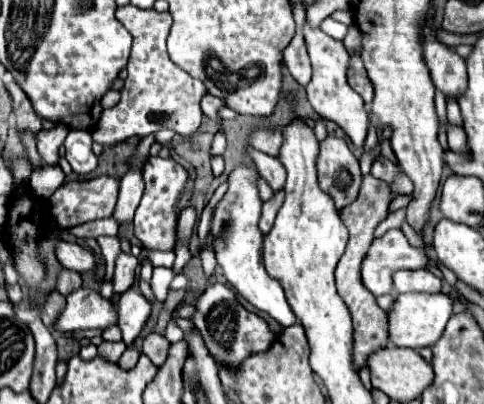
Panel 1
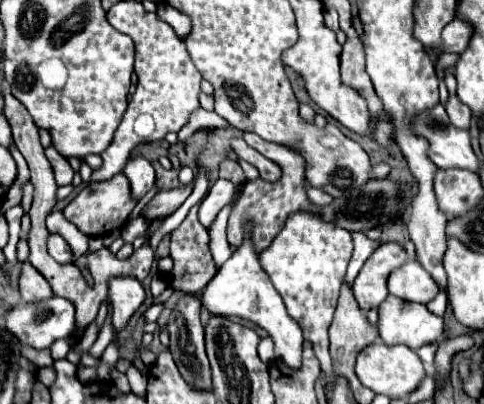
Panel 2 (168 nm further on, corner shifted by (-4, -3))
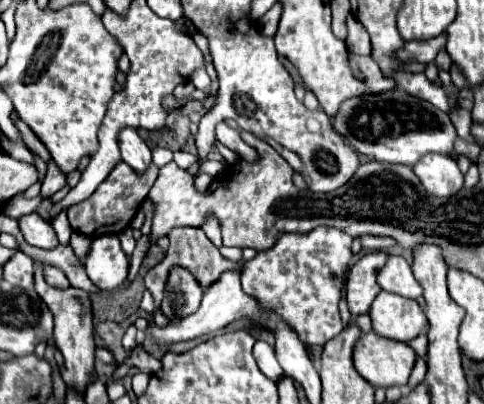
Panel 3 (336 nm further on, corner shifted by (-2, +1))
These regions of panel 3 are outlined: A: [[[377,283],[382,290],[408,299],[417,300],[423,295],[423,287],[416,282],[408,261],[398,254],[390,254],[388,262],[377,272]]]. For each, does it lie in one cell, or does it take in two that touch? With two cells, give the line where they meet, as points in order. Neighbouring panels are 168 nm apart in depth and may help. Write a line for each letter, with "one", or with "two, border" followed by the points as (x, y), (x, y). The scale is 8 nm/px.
A: one

